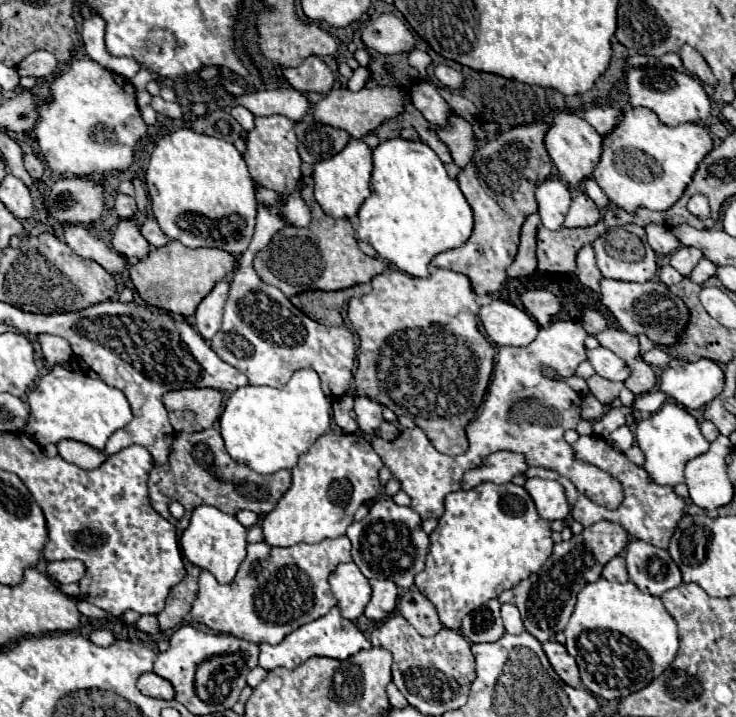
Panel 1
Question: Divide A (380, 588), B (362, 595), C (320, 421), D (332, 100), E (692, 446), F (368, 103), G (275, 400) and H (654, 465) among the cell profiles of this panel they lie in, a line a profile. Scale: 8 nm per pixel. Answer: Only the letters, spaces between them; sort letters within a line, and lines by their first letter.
A
B
C G
D F
E H

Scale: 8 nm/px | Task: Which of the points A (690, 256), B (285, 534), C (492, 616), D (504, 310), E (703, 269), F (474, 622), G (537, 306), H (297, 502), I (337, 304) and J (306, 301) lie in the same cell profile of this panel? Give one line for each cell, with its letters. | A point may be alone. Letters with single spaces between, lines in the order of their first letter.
A
B H
C F
D
E
G
I J

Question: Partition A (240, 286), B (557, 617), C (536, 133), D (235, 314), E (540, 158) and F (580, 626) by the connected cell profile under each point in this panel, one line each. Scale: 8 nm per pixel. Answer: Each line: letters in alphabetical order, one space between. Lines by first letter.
A D
B
C E
F

